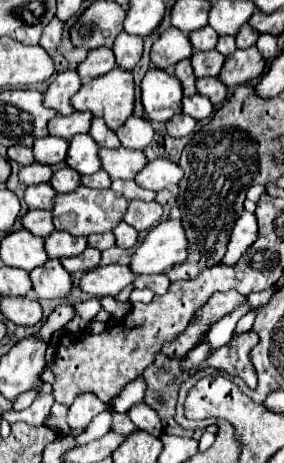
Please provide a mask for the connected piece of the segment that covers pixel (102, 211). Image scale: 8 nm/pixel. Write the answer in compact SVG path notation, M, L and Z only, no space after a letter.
M77 187L77 191L67 195L55 197L53 207L53 223L55 229L63 229L71 235L91 235L91 233L105 233L117 227L117 223L123 221L125 211L129 207L129 201L123 195L117 195L113 189L89 189L89 187Z

